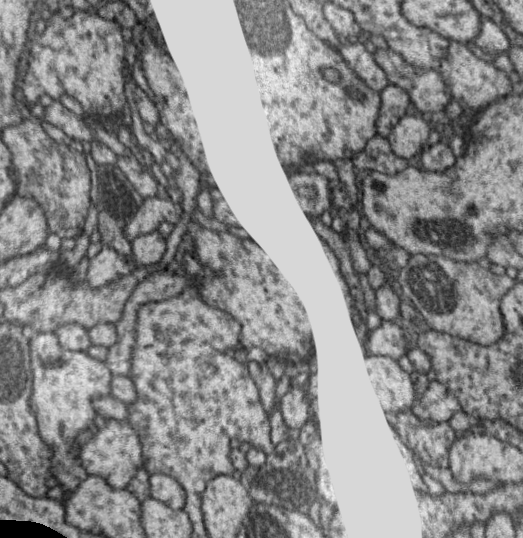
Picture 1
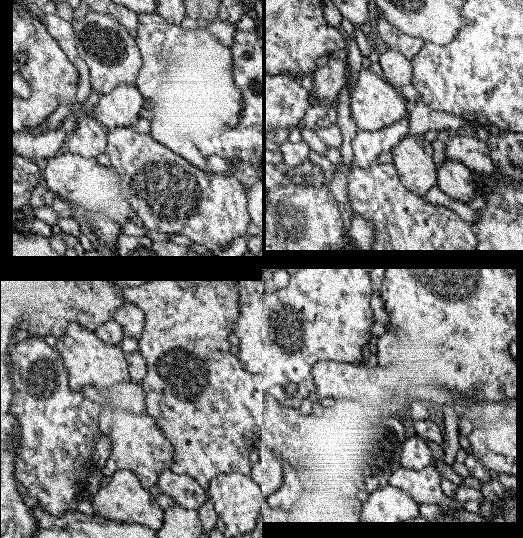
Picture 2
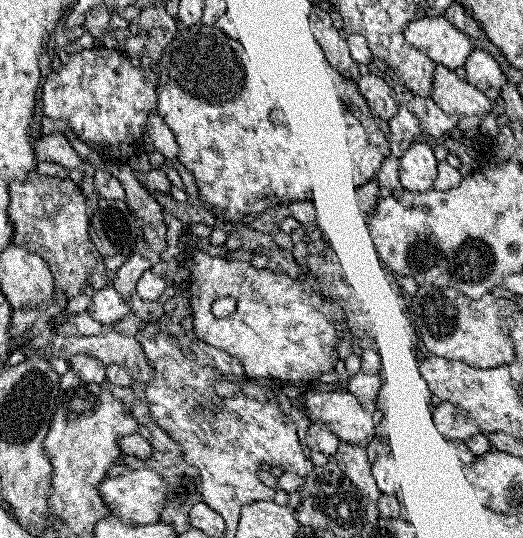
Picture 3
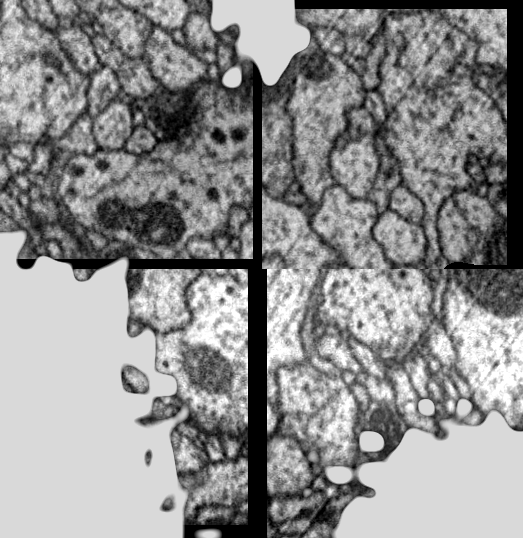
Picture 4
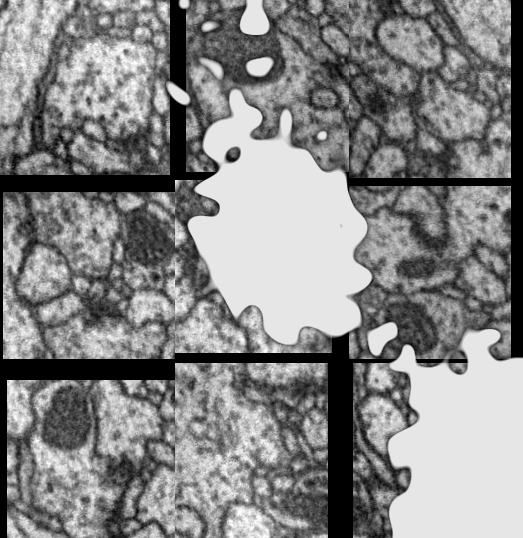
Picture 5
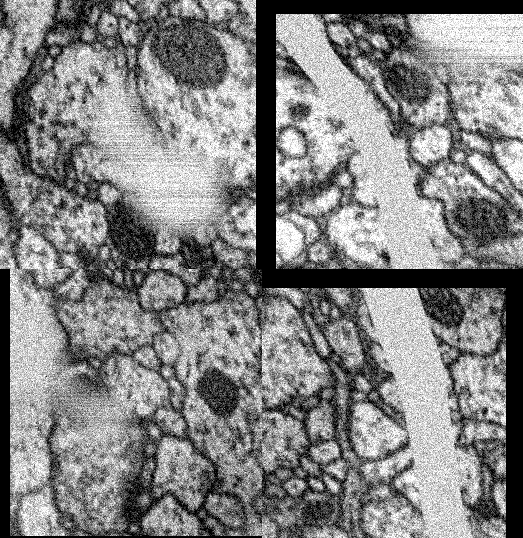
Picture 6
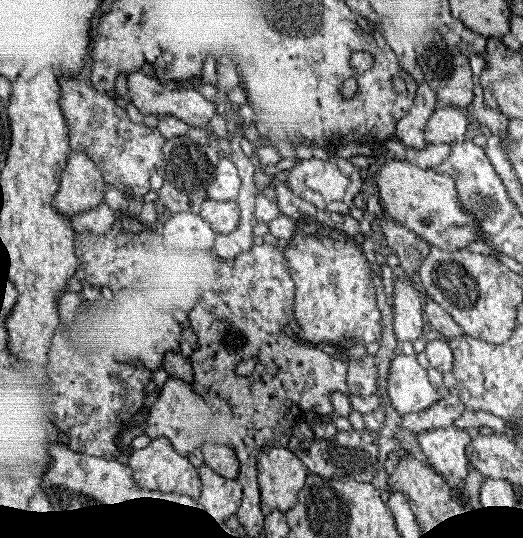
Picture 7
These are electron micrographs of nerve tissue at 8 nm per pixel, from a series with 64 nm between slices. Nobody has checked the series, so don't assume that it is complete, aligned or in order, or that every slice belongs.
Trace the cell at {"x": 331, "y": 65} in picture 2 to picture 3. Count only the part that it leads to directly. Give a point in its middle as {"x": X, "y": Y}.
{"x": 319, "y": 439}

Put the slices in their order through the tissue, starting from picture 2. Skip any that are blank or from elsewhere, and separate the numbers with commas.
2, 6, 7, 5, 1, 4, 3

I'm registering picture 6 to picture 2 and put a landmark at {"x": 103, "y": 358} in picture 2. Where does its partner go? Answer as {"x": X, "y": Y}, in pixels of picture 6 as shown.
{"x": 146, "y": 381}

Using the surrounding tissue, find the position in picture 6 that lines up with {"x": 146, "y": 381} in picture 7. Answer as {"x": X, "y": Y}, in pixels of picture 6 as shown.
{"x": 143, "y": 444}

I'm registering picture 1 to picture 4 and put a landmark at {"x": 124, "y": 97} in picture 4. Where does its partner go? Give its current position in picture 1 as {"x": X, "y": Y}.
{"x": 420, "y": 111}

